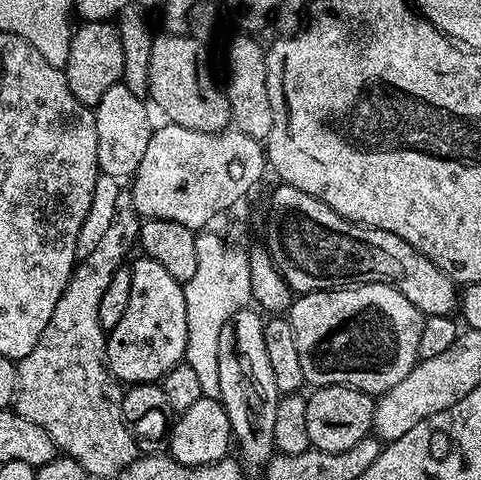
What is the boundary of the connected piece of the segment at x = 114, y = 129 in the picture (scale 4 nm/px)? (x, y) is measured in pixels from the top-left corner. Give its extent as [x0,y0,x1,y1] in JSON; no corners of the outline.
[93,84,155,179]

